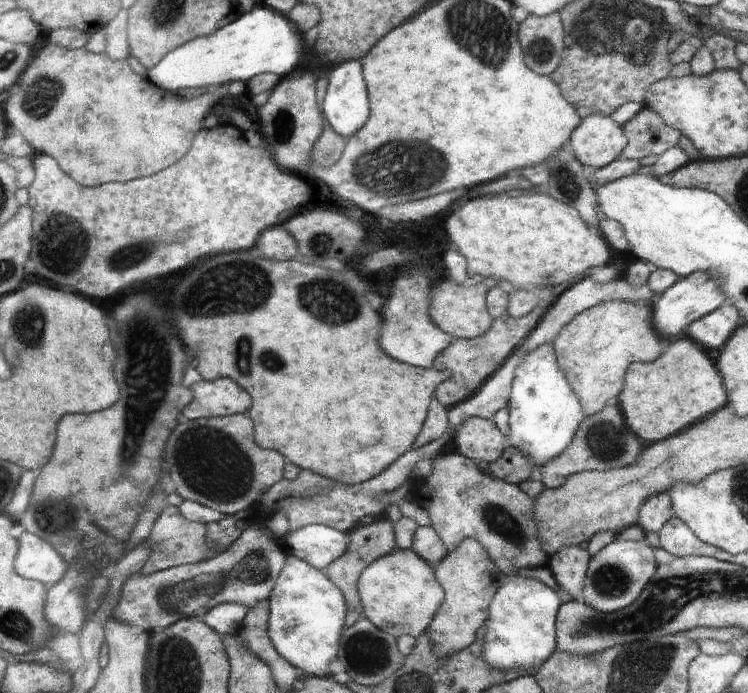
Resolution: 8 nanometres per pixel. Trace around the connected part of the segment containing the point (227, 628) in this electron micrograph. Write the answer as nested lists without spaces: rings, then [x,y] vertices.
[[[224,602],[216,605],[214,610],[210,610],[208,614],[205,614],[203,620],[216,629],[221,637],[230,636],[230,634],[234,634],[234,630],[239,625],[242,625],[247,612],[248,608],[244,604]]]

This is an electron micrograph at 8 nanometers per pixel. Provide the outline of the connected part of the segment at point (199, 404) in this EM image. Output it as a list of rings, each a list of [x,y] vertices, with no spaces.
[[[219,377],[214,381],[201,381],[192,385],[194,390],[194,402],[188,405],[186,412],[184,412],[184,423],[186,421],[193,421],[196,418],[202,417],[223,417],[226,415],[235,415],[246,413],[252,404],[252,398],[248,396],[246,390],[242,390],[232,378]]]

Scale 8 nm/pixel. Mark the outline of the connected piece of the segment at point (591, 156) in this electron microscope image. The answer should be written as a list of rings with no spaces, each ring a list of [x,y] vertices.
[[[592,112],[581,118],[570,141],[572,152],[583,165],[602,168],[620,158],[627,146],[627,135],[610,115]]]

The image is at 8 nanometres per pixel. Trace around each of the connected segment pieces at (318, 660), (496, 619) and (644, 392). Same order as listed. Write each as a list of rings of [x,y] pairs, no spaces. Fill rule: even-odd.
[[[287,555],[282,574],[275,583],[274,591],[269,597],[269,636],[278,654],[297,666],[306,675],[326,677],[330,672],[328,666],[339,652],[339,641],[347,620],[347,604],[343,592],[325,573],[314,568],[305,560]]]
[[[516,576],[506,577],[499,591],[494,594],[486,626],[482,626],[482,653],[486,664],[502,670],[526,668],[536,675],[539,667],[556,651],[558,643],[558,594],[540,580]]]
[[[684,337],[672,341],[672,346],[660,360],[656,360],[656,364],[632,364],[632,372],[628,372],[628,388],[624,388],[624,396],[620,396],[624,416],[628,416],[628,428],[646,442],[660,442],[682,432],[686,426],[724,408],[726,400],[726,390],[714,362],[698,343]]]

